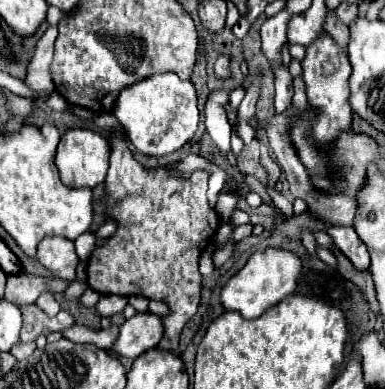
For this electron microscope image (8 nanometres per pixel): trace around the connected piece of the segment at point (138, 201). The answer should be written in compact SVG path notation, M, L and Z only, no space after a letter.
M117 128L117 130L111 130L109 134L111 134L111 158L109 158L109 172L105 178L107 192L109 192L107 214L119 222L119 230L111 236L111 240L105 246L93 250L87 266L87 282L99 294L123 294L123 296L139 294L149 300L167 302L173 314L163 318L165 336L157 348L173 350L179 354L177 344L179 344L181 328L197 312L197 306L201 300L201 280L203 280L199 272L199 256L203 252L201 248L209 244L209 240L219 228L221 218L209 206L205 172L195 172L191 174L191 178L175 178L165 168L157 168L157 174L145 174L145 168L141 168L141 164L133 158L127 146L125 132Z

